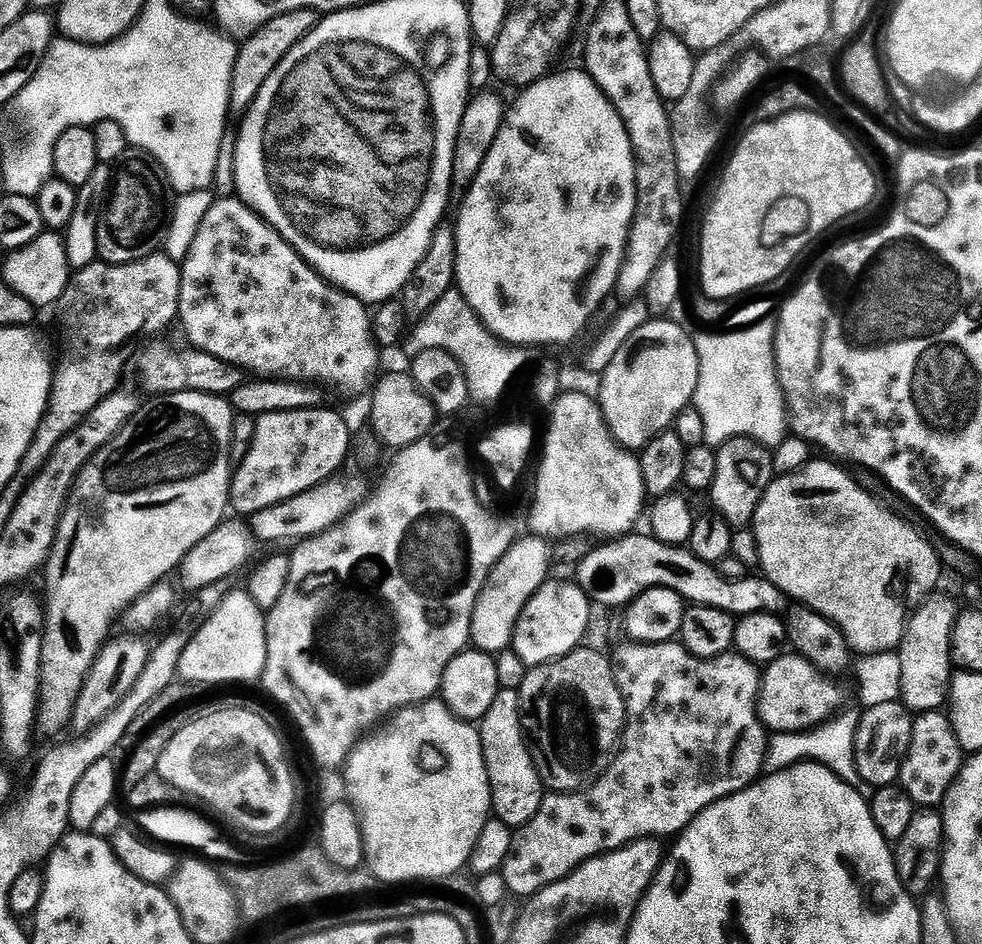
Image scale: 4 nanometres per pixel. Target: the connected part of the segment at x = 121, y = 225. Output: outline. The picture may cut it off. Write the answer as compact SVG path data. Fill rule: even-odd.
M146 151L125 152L124 157L114 165L108 198L104 211L100 213L97 257L106 264L129 264L161 251L168 238L168 227L172 225L173 207L174 193L168 186L166 170L162 170L162 166Z

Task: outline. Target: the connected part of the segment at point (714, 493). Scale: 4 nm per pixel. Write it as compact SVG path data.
M745 436L727 440L716 448L718 458L718 474L714 474L714 486L710 489L712 504L720 520L733 530L744 530L752 523L756 515L756 507L764 496L765 490L772 485L772 452Z

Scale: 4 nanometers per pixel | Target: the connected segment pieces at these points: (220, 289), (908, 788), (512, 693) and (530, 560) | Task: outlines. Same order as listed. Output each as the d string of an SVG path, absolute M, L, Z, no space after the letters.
M213 199L210 210L206 210L206 218L202 218L202 226L198 226L198 234L194 234L194 242L190 242L190 250L180 264L180 314L178 324L184 327L184 336L191 347L197 352L205 352L214 358L222 358L222 362L230 362L249 373L257 374L261 368L275 368L280 378L304 382L321 382L337 384L348 392L367 393L377 379L376 367L380 364L381 349L372 339L372 316L364 302L357 296L350 296L335 286L330 286L324 277L319 276L313 268L304 261L299 251L292 249L293 245L285 240L263 216L259 216L253 208L248 207L243 200Z
M943 711L922 712L912 721L910 748L902 762L899 787L921 809L932 810L943 805L952 783L964 765L966 753L952 729L952 721Z
M501 688L490 710L478 721L482 742L482 754L486 762L486 774L492 791L492 811L495 819L507 828L521 828L542 806L546 784L538 767L538 761L530 747L530 741L522 726L520 694L514 688Z
M531 534L517 539L512 548L494 565L488 575L484 588L478 594L478 602L474 606L472 625L470 626L471 647L478 652L499 654L511 649L514 630L526 602L534 598L534 594L548 583L552 568L552 552L549 541Z

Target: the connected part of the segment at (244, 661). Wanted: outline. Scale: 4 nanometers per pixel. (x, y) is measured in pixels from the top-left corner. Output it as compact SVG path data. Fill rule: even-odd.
M246 590L232 592L223 597L220 605L207 613L208 621L201 628L197 627L192 633L192 640L182 650L180 655L181 681L205 686L205 684L248 684L251 680L259 681L264 674L266 666L266 646L268 635L266 634L266 616L260 607L250 598Z

